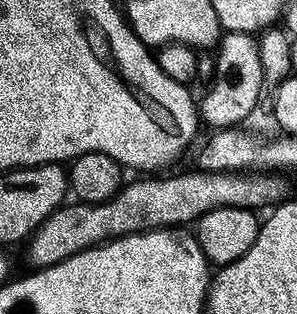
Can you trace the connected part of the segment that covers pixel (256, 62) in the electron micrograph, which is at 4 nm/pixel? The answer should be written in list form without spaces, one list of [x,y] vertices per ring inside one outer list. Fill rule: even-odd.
[[[224,31],[218,50],[215,52],[215,78],[207,84],[208,92],[198,103],[198,114],[209,128],[223,129],[240,127],[243,119],[248,119],[260,103],[260,94],[266,91],[260,45],[255,34],[246,31]]]

